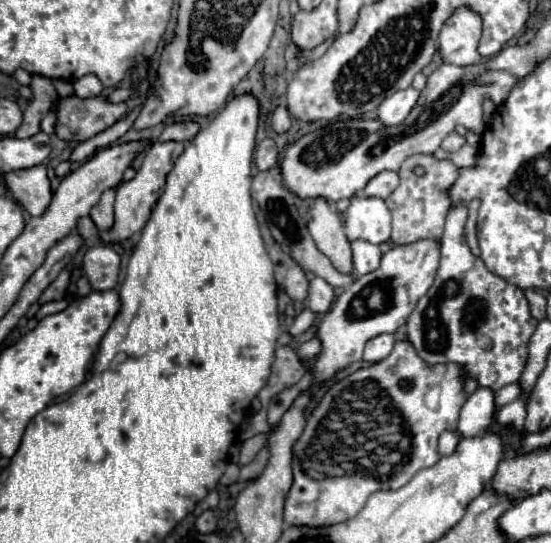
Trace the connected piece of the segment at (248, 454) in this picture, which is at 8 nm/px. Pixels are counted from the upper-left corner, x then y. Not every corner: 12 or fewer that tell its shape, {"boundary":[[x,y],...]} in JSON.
{"boundary":[[267,433],[243,441],[239,463],[251,463],[267,441]]}

